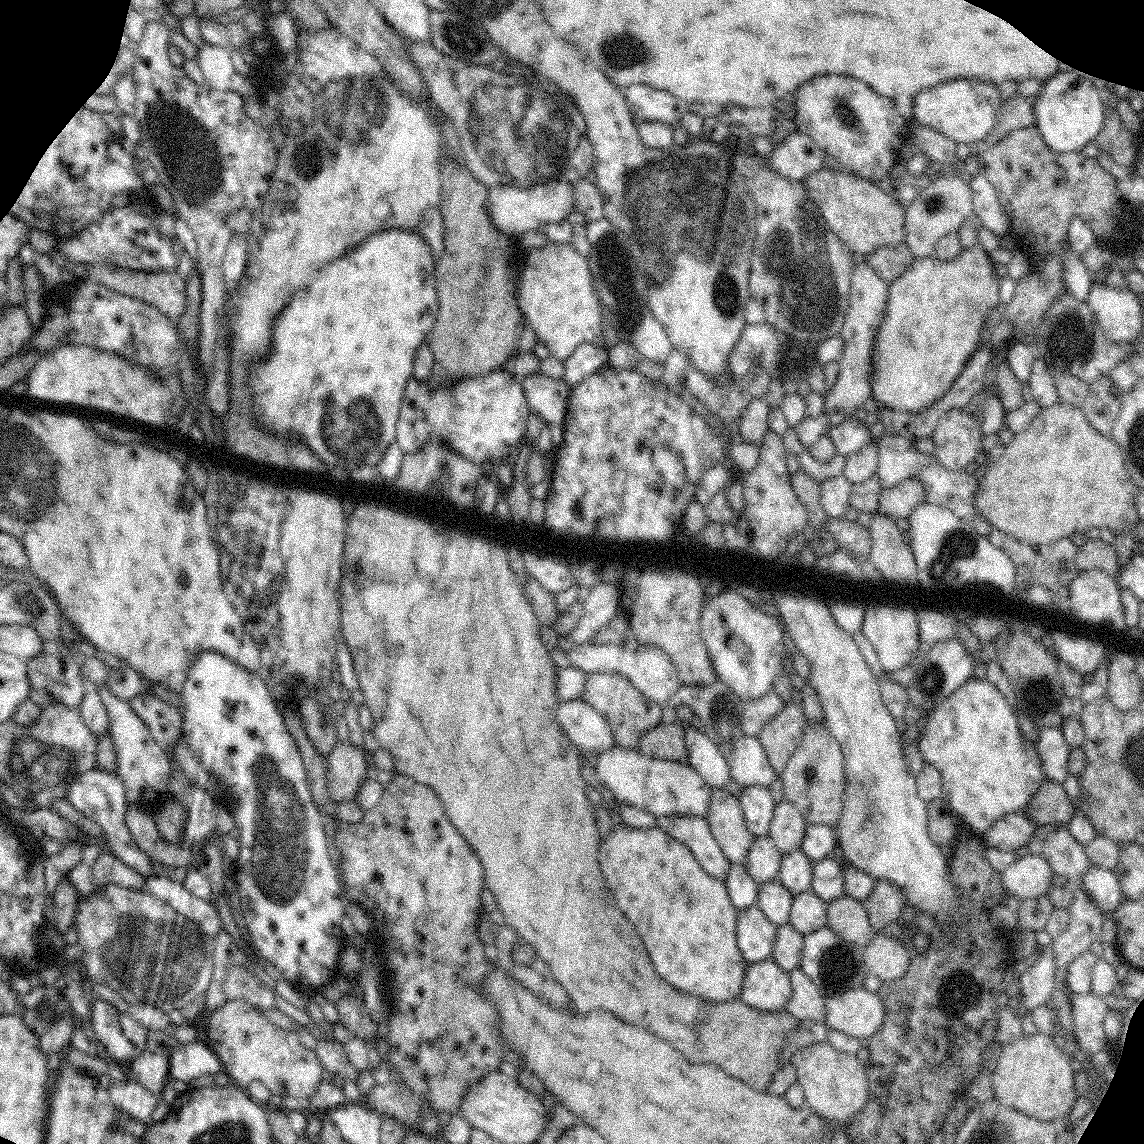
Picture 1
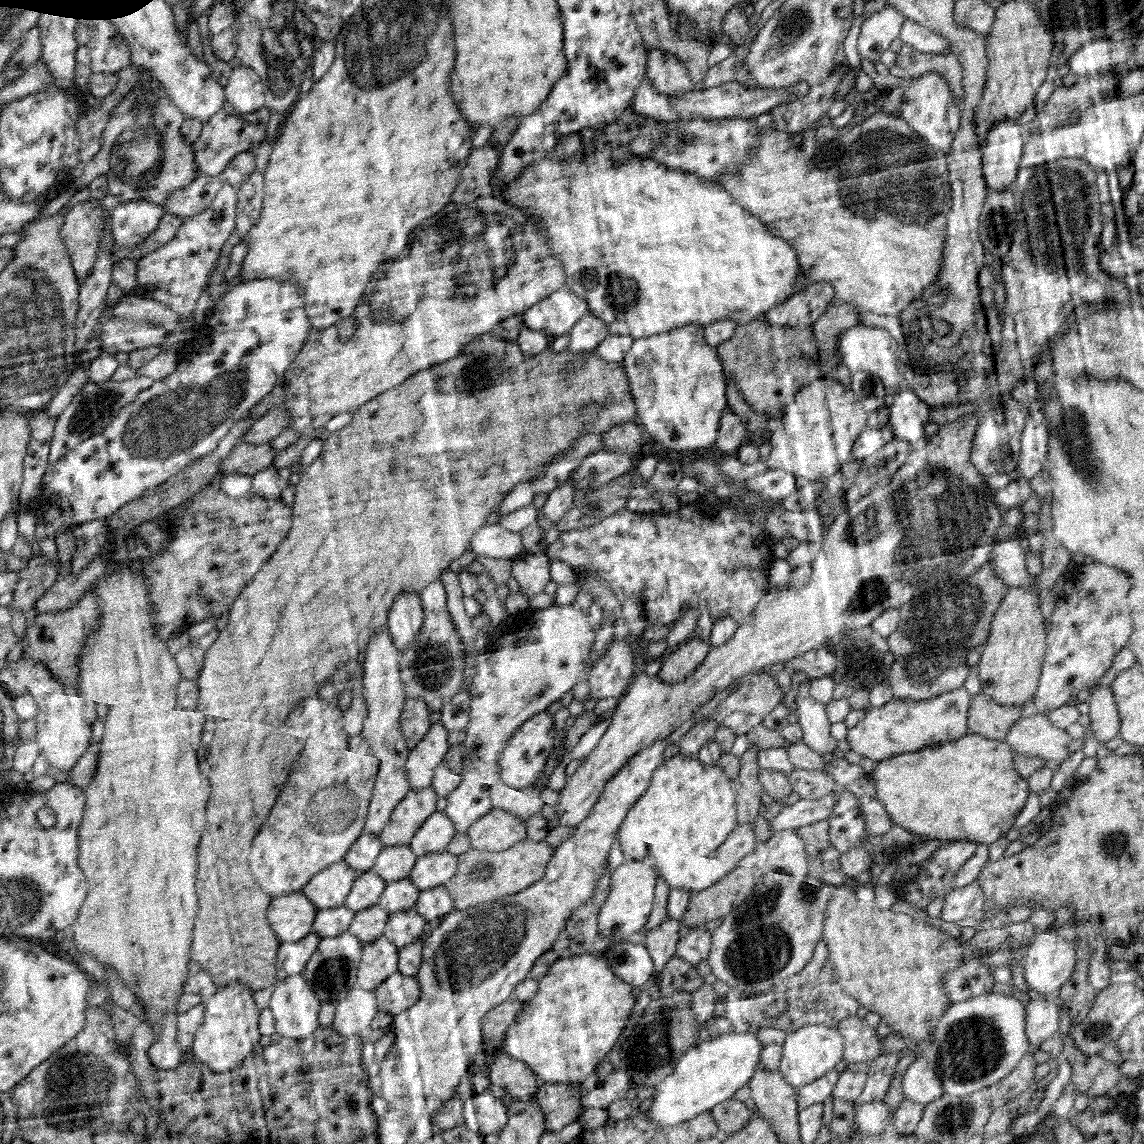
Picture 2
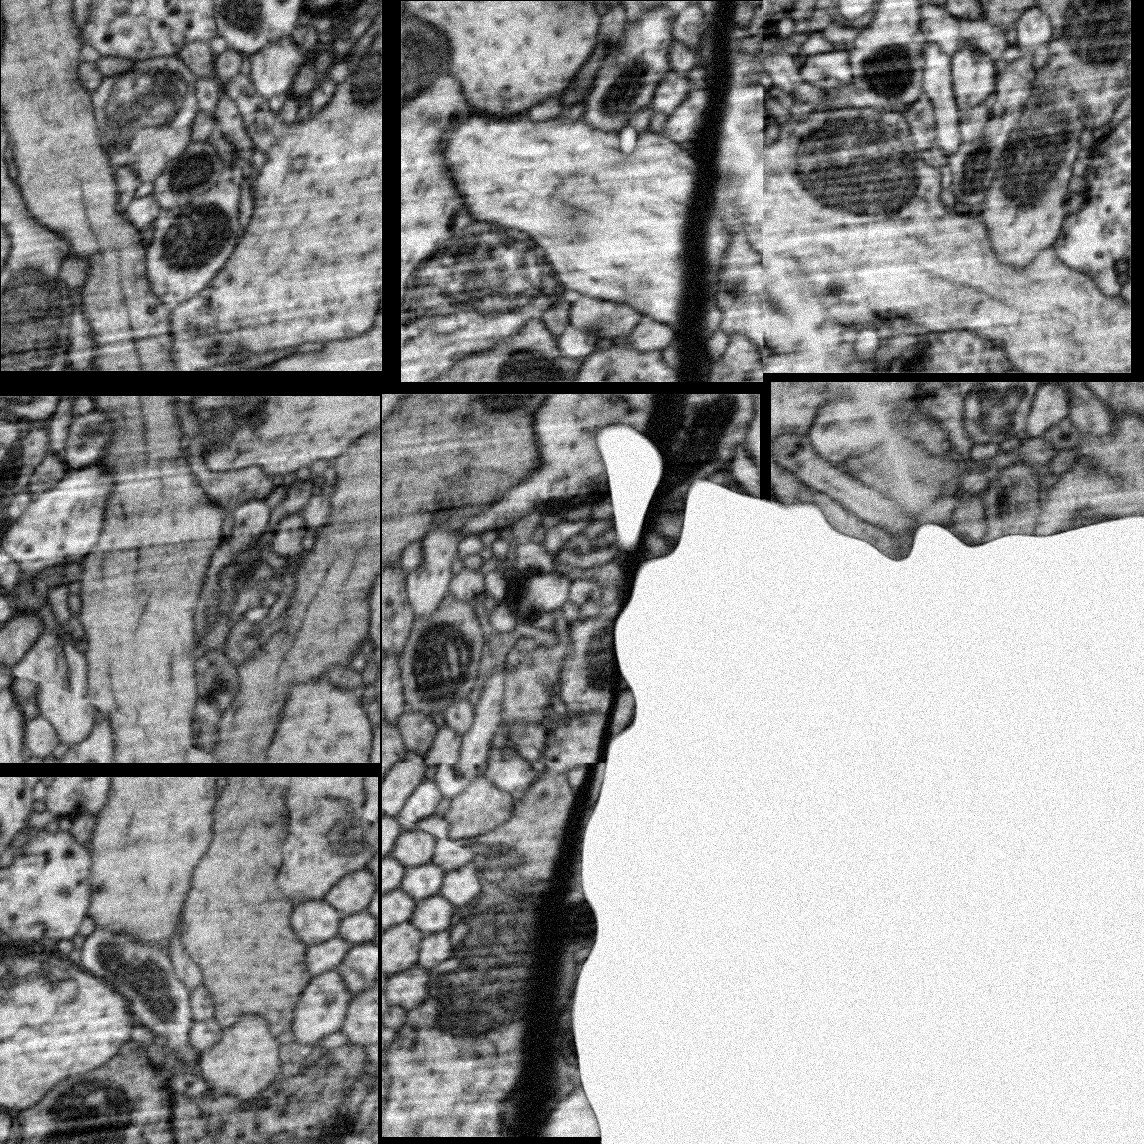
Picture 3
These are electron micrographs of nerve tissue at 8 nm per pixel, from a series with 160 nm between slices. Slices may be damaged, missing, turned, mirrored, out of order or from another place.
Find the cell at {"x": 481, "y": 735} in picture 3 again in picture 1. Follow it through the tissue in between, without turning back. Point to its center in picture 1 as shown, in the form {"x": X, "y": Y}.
{"x": 746, "y": 755}

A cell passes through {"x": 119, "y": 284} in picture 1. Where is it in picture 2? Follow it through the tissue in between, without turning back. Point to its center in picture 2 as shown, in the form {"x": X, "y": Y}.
{"x": 670, "y": 76}

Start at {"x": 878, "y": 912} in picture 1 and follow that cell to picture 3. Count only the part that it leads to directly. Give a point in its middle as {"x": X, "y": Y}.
{"x": 408, "y": 989}

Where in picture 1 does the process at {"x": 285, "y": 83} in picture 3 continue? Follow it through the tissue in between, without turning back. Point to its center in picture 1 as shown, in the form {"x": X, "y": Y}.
{"x": 20, "y": 639}

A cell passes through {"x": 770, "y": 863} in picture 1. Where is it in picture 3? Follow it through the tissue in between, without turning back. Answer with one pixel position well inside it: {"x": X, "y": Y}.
{"x": 414, "y": 848}

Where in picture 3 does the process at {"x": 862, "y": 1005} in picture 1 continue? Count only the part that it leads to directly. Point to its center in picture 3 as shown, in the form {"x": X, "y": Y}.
{"x": 323, "y": 1010}

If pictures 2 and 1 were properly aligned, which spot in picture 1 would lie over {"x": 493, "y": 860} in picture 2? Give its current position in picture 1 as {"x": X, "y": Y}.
{"x": 796, "y": 753}

